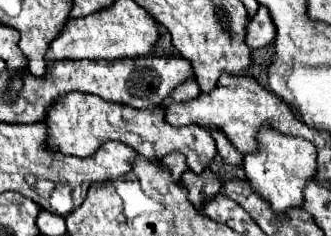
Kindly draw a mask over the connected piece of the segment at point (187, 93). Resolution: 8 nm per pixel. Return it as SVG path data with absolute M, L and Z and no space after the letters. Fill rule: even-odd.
M190 79L190 81L186 81L176 93L172 93L172 99L176 101L176 103L186 103L186 101L192 101L192 99L196 99L200 95L200 89L198 89L198 83L194 81L194 79Z

